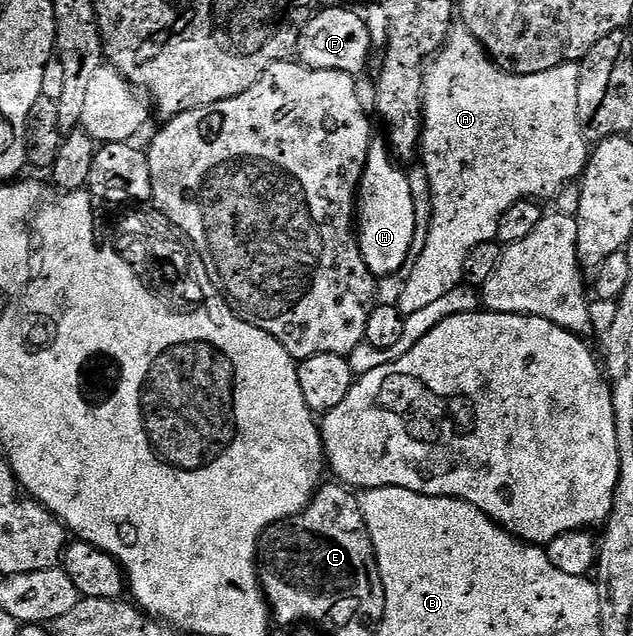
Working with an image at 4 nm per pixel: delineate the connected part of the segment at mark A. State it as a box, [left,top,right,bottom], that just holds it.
[396,26,588,318]

